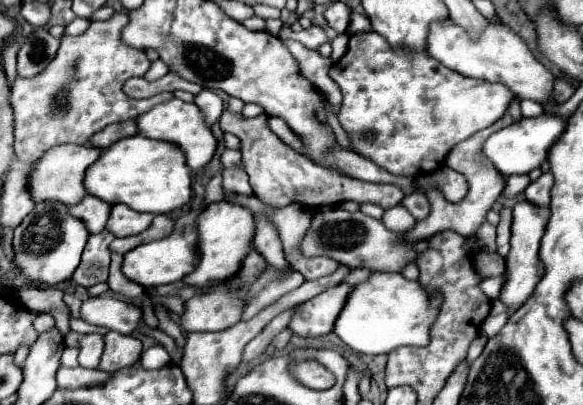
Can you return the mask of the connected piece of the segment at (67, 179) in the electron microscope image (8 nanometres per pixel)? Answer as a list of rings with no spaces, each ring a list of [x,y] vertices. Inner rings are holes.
[[[63,145],[63,147],[53,147],[51,151],[47,151],[37,163],[35,169],[29,177],[29,189],[35,201],[61,201],[65,205],[75,205],[85,197],[85,171],[91,167],[91,163],[95,163],[99,159],[101,151],[99,147],[91,147],[91,145]]]

